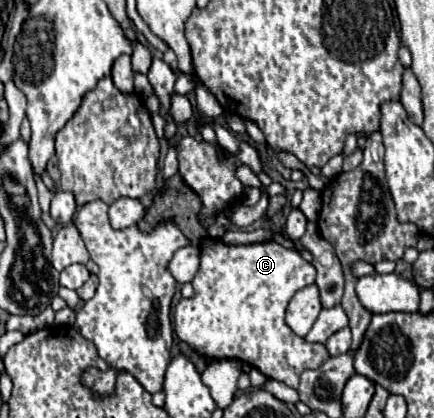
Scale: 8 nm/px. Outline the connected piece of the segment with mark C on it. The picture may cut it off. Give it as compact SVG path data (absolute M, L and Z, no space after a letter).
M202 239L200 243L200 269L196 279L192 279L194 297L182 299L174 313L176 335L198 349L208 359L240 359L270 379L284 381L290 387L298 387L300 375L306 369L318 367L328 359L328 349L322 343L308 343L304 337L296 335L286 323L286 307L296 291L312 285L316 279L316 269L312 263L304 261L298 251L286 249L276 241L254 243L254 245L224 245L220 239Z

